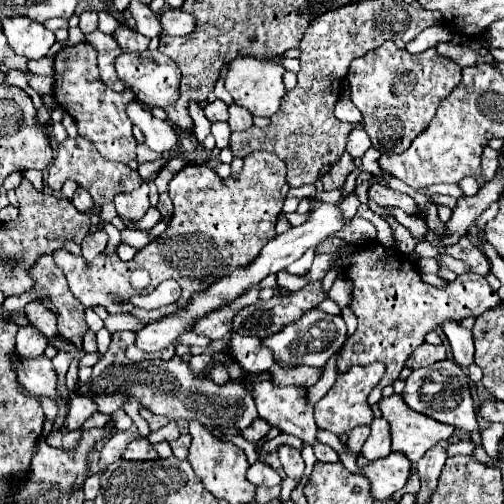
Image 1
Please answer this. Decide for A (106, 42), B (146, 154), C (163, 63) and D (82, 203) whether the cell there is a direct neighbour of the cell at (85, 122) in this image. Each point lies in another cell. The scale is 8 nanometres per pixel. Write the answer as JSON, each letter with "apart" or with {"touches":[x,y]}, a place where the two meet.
{"A":{"touches":[98,70]},"B":{"touches":[135,151]},"C":{"touches":[132,91]},"D":"apart"}

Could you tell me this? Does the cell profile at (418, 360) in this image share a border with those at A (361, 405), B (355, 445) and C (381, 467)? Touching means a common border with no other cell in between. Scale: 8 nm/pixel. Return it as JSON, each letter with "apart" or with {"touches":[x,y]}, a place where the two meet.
{"A":"apart","B":"apart","C":"apart"}

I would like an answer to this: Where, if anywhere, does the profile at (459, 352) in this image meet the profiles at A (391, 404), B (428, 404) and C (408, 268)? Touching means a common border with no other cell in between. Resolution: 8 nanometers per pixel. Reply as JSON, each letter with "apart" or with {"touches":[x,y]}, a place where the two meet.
{"A":"apart","B":{"touches":[458,364]},"C":{"touches":[448,320]}}

